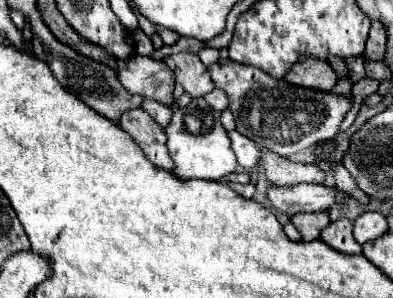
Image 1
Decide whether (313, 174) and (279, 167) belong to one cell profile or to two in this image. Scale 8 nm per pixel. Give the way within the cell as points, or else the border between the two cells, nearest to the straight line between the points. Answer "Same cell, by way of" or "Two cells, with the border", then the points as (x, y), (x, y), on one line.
Same cell, by way of (295, 171)

